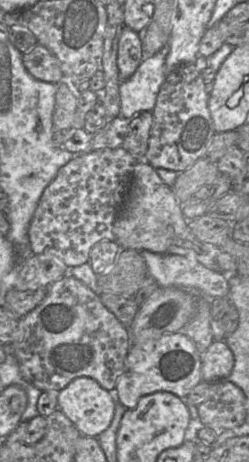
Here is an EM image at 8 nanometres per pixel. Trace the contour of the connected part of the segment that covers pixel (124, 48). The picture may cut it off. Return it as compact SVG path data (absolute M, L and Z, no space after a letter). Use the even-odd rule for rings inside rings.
M125 27L118 44L118 68L121 81L130 78L143 61L139 34Z

